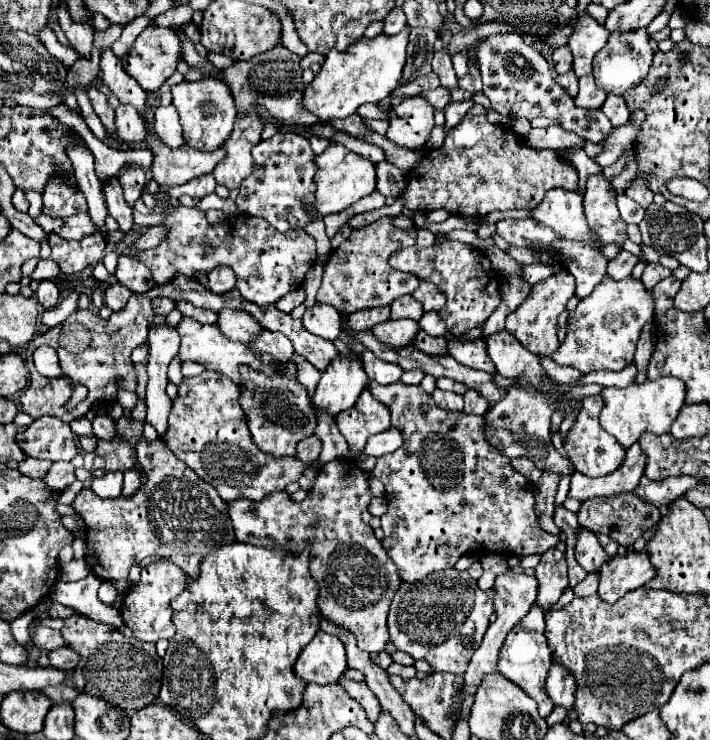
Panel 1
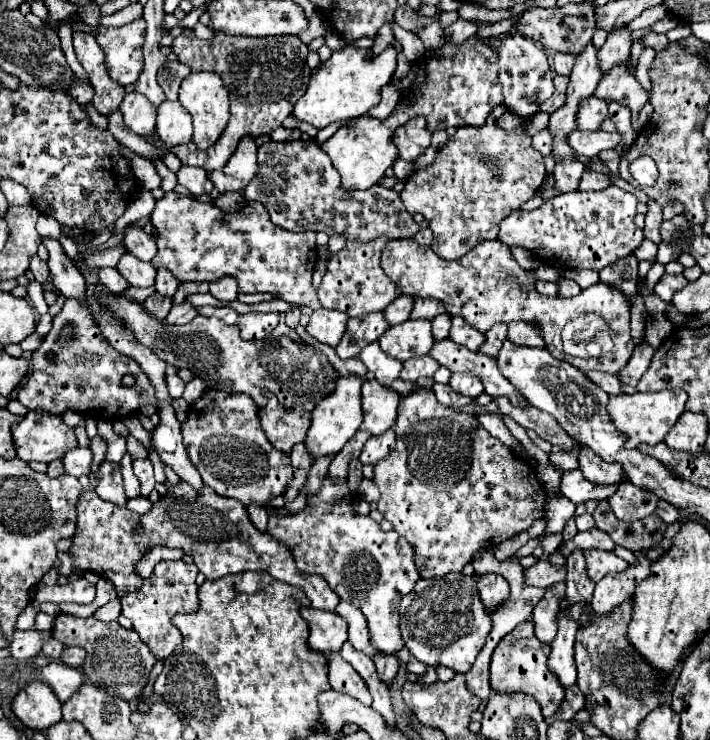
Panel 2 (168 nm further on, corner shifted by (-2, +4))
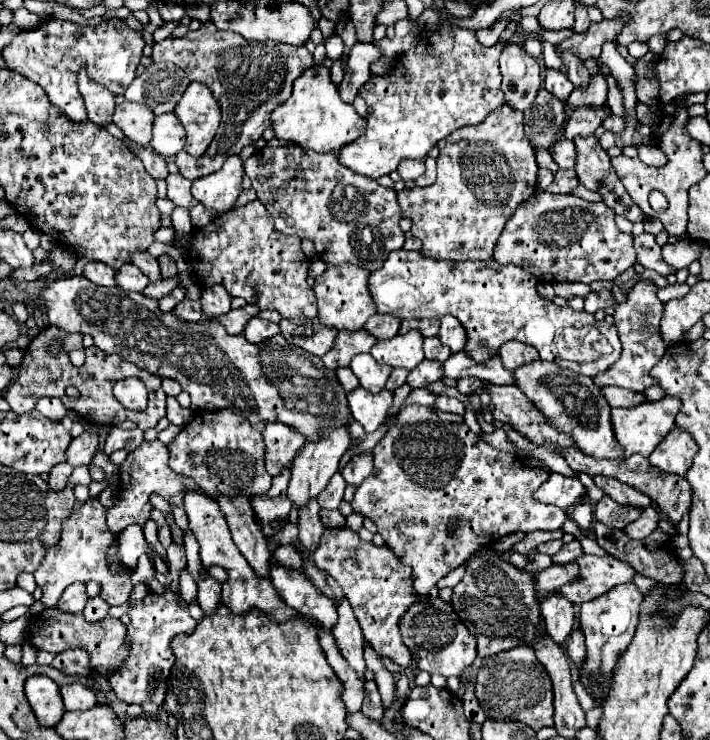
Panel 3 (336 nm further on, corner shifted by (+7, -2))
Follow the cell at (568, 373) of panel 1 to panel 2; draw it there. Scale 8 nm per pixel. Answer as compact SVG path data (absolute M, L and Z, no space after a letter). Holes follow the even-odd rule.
M588 372L590 380L596 382L602 390L608 390L608 394L620 394L622 390L622 382L618 380L618 376L612 374L604 374L604 372Z

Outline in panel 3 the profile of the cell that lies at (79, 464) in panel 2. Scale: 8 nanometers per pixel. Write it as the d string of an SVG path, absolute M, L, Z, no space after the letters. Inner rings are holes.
M83 432L81 436L71 440L71 444L65 452L65 458L73 468L87 466L87 464L91 464L97 448L99 448L99 436L95 432Z

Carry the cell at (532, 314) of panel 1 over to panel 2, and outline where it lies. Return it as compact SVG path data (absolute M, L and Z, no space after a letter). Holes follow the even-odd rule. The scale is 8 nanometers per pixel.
M510 322L508 324L508 340L518 346L544 346L544 340L536 326L528 322Z

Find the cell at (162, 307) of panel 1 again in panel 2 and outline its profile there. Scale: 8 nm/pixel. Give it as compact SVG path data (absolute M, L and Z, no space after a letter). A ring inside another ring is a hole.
M158 268L158 276L156 276L156 292L158 294L174 296L178 284L180 284L178 278L168 268Z

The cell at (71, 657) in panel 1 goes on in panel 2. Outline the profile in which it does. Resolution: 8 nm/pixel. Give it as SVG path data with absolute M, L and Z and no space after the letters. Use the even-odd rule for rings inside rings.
M76 646L76 648L66 648L60 656L60 662L66 666L72 666L72 668L82 668L84 658L86 658L86 650Z

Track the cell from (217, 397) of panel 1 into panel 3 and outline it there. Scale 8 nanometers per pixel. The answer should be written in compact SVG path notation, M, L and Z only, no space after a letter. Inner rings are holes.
M231 410L197 412L169 444L169 466L181 476L193 478L199 490L209 498L219 496L261 496L271 488L271 476L265 470L265 444L261 432L251 428L245 416Z

